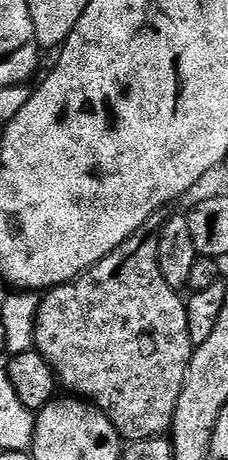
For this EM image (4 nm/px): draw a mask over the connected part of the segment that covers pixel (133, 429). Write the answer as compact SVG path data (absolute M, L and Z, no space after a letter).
M164 212L150 216L150 220L146 220L146 224L142 224L142 228L138 228L138 232L131 234L122 245L114 248L114 252L107 254L101 262L91 266L85 274L80 274L73 282L53 286L43 295L42 301L39 303L39 317L36 320L35 330L35 349L39 350L40 355L50 364L50 368L57 376L59 385L63 389L65 386L66 389L73 390L76 393L73 395L77 399L83 400L103 412L110 420L110 424L114 424L114 428L120 433L121 439L128 444L147 438L159 438L171 431L174 412L178 408L178 396L182 392L182 384L186 380L186 372L194 349L190 340L188 307L185 299L177 291L172 290L170 284L166 284L166 280L162 276L162 268L158 264L160 229L166 225L168 220L169 215Z

